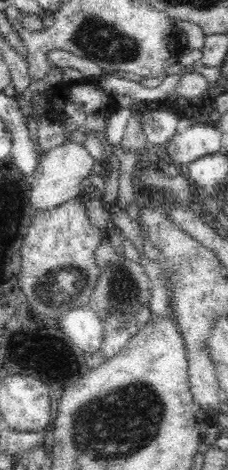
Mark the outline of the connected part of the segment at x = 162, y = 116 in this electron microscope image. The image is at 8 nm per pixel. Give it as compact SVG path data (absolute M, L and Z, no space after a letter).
M160 106L156 110L145 111L142 116L145 137L151 144L169 142L177 132L177 123L180 118L171 108Z

